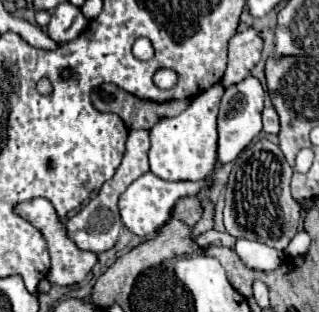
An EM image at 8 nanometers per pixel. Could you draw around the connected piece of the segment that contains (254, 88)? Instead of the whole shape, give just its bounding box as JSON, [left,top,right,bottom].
[218,74,264,164]

